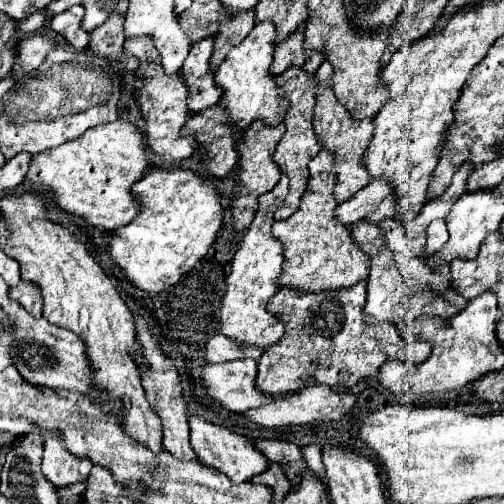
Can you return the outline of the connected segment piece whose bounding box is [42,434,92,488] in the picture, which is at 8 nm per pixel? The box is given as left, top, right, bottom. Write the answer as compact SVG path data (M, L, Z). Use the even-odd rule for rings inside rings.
M50 434L50 438L44 438L42 474L50 484L54 484L54 488L66 488L84 482L90 470L90 462L78 462L78 458L70 458L54 434Z

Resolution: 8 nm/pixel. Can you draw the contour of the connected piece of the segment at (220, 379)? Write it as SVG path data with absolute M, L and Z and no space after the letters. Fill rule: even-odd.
M230 360L222 364L206 364L202 368L200 380L206 394L230 412L246 412L254 406L264 406L276 396L264 396L254 386L256 360Z

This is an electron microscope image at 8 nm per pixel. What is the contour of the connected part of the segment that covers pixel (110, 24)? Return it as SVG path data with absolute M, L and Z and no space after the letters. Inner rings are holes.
M110 14L110 18L90 32L88 48L108 60L124 64L124 38L122 38L122 18L124 14Z

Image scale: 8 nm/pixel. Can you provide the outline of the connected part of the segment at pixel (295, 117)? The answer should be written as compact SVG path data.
M286 70L286 74L280 74L276 78L278 96L284 96L288 100L288 112L286 112L286 118L284 118L286 132L276 146L272 160L274 160L274 164L278 164L280 172L288 176L288 180L290 180L288 188L290 190L288 190L284 204L278 208L278 212L274 212L274 220L286 220L288 216L292 216L298 210L300 196L304 194L306 182L308 182L308 162L320 152L318 142L314 142L314 130L310 126L312 106L314 106L314 78L312 76L314 74L302 74L302 70Z

